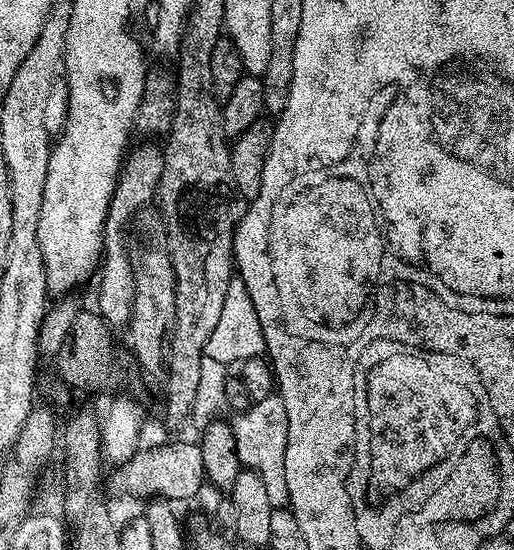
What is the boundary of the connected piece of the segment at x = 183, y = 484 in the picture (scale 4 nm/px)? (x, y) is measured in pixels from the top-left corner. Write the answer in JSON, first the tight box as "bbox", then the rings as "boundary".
{"bbox":[112,440,206,502],"boundary":[[[180,440],[177,444],[160,444],[157,448],[146,448],[136,451],[128,461],[113,471],[116,472],[112,476],[113,486],[120,492],[129,492],[132,496],[163,498],[169,502],[177,502],[176,500],[195,501],[199,487],[206,483],[204,467],[202,466],[202,450],[199,443],[187,444],[186,441]]]}

